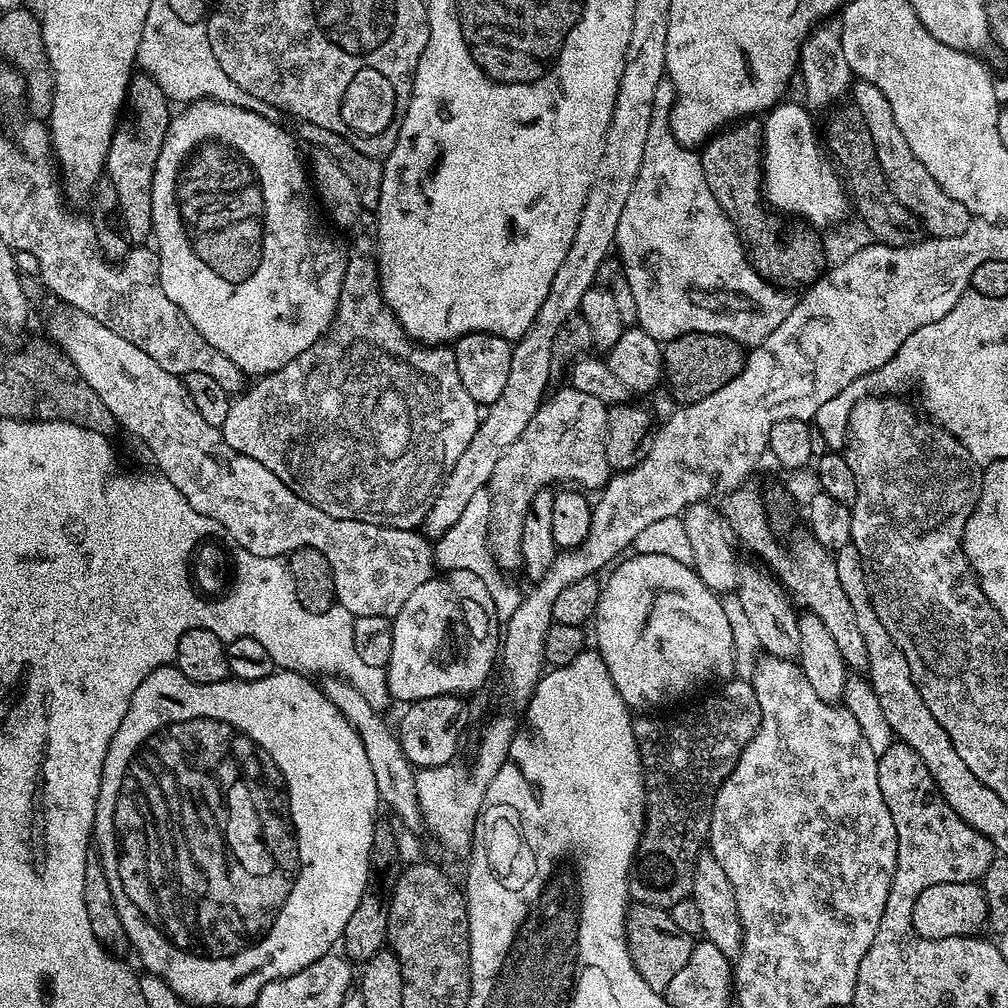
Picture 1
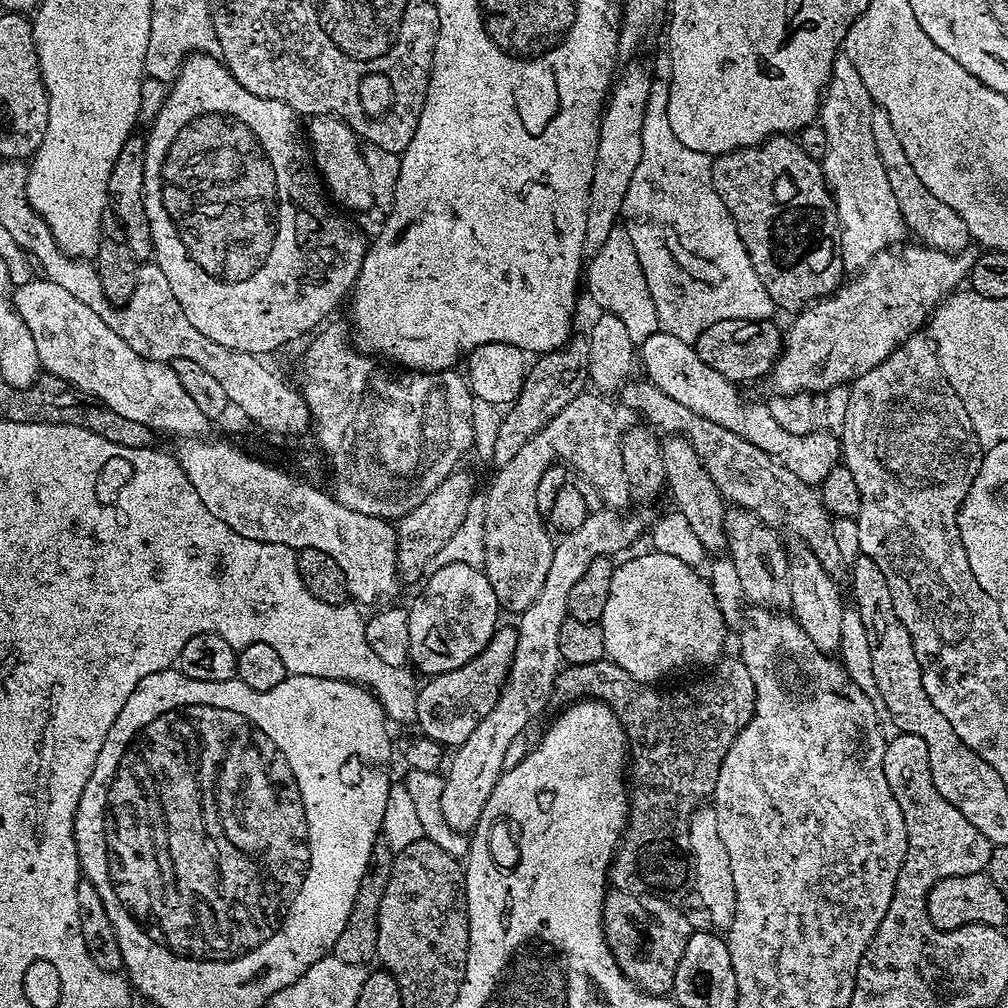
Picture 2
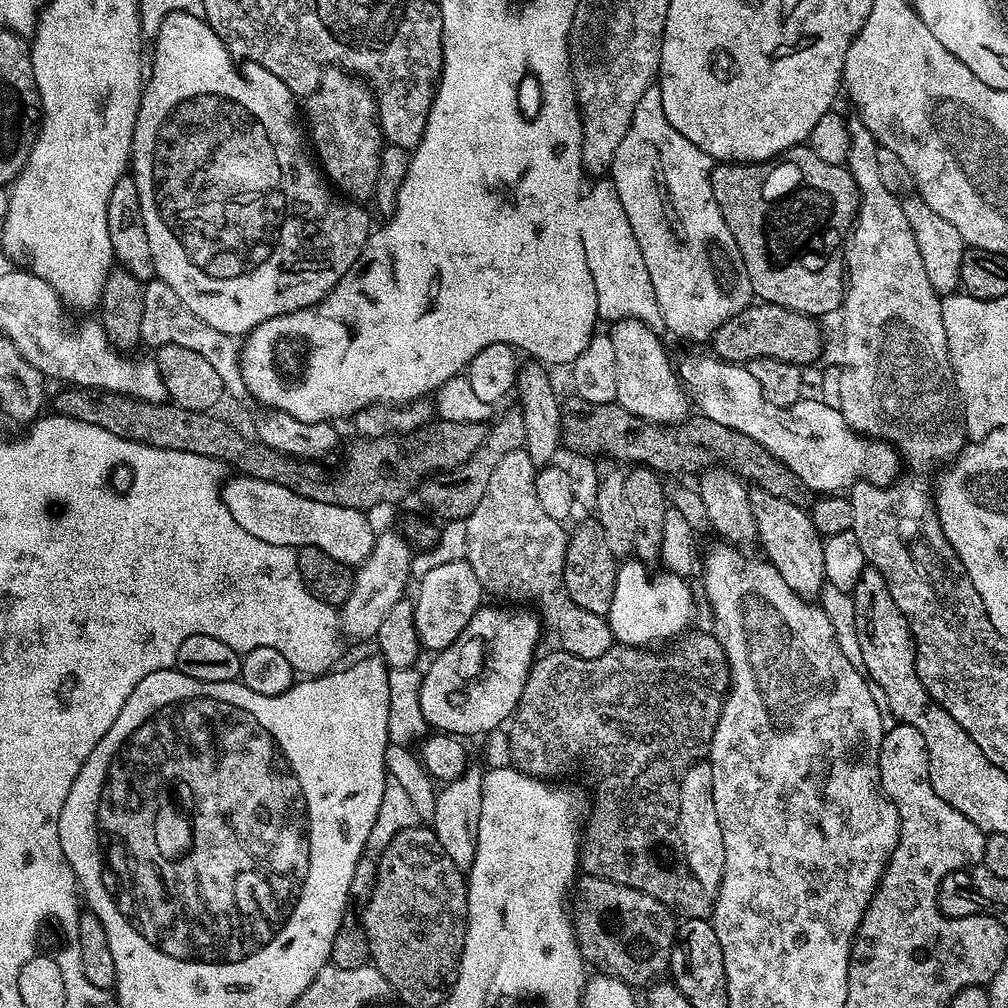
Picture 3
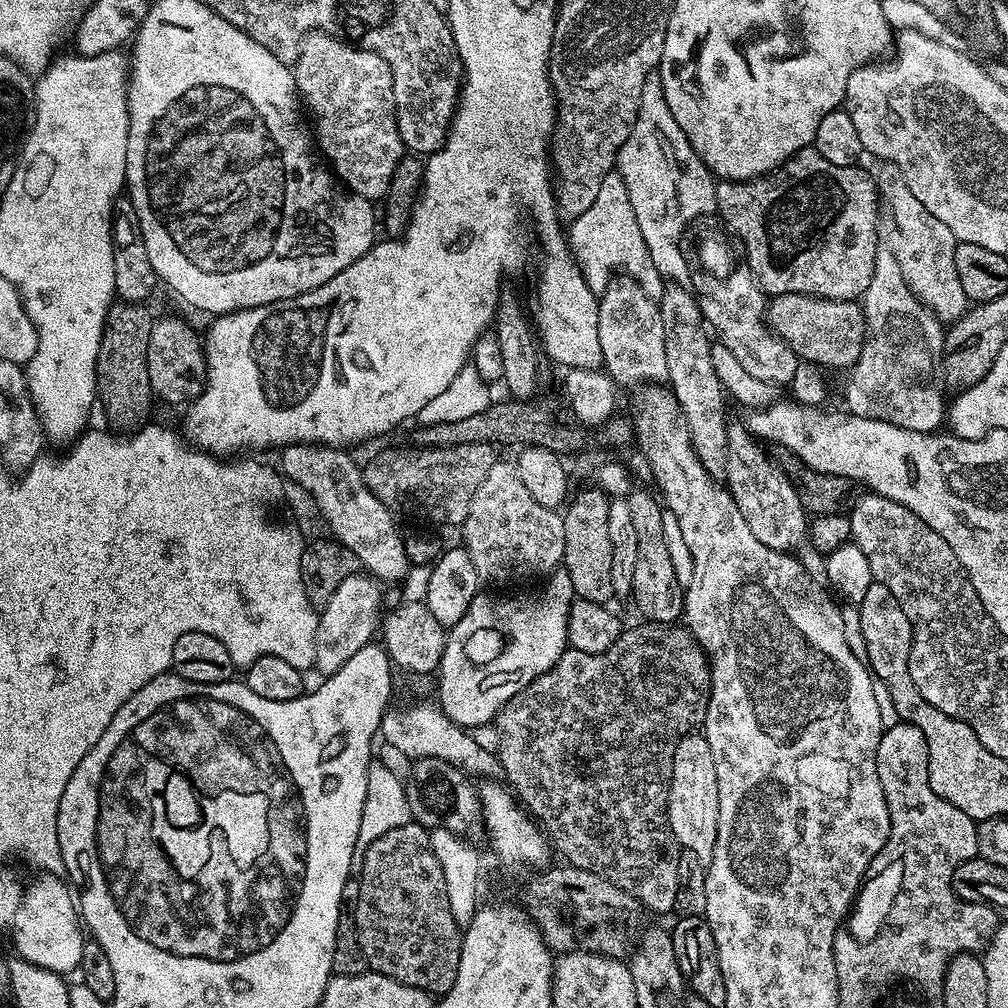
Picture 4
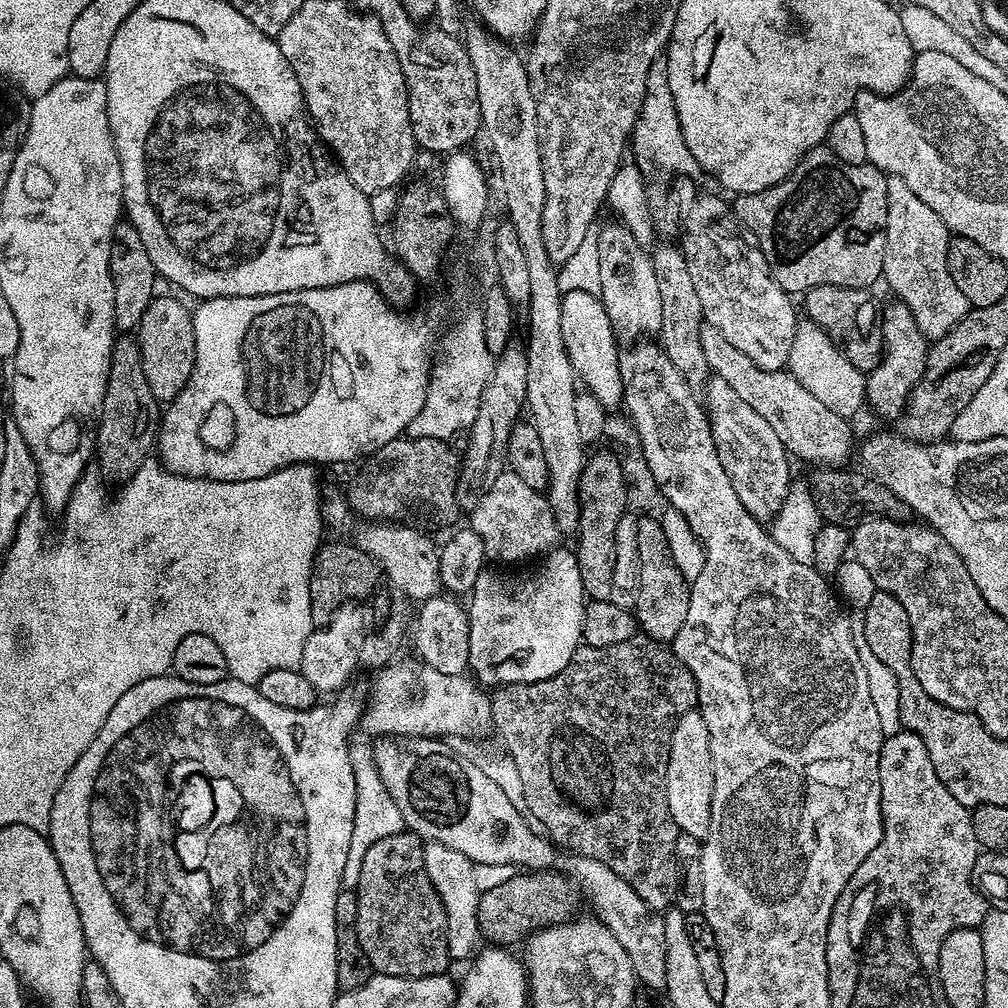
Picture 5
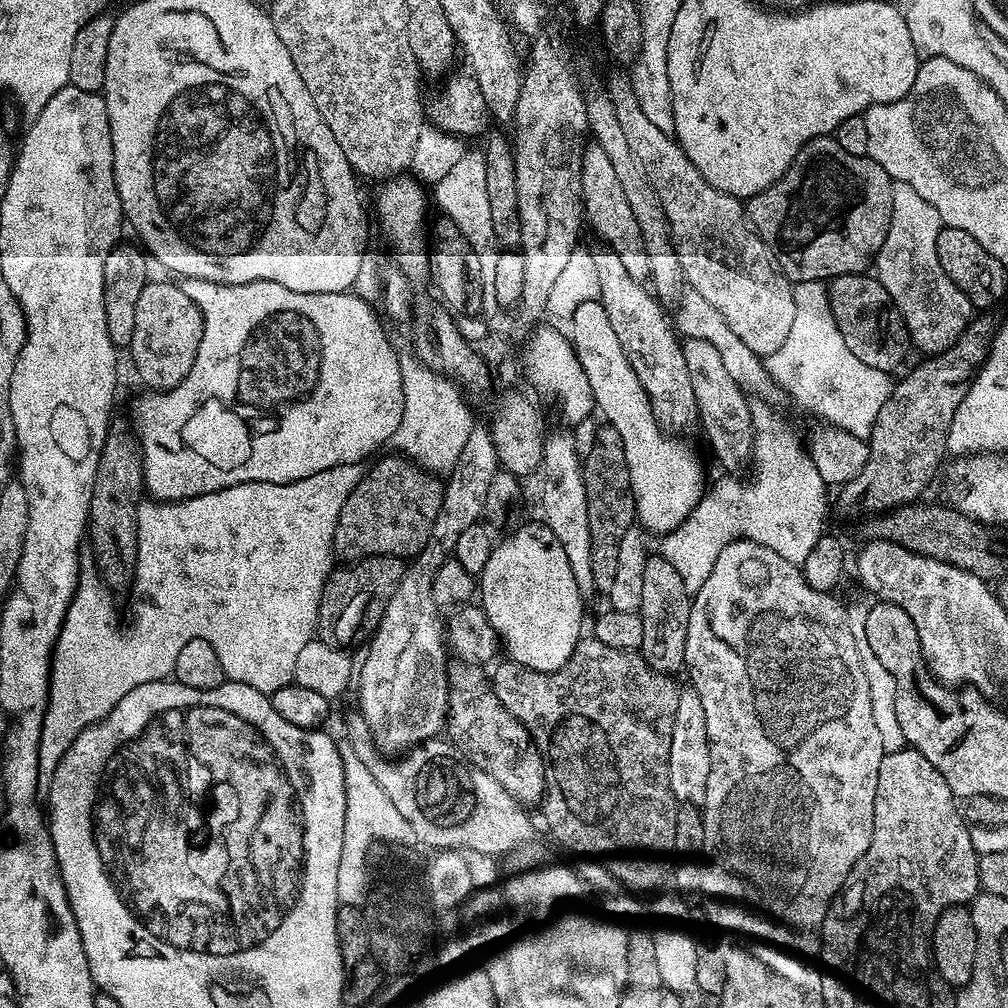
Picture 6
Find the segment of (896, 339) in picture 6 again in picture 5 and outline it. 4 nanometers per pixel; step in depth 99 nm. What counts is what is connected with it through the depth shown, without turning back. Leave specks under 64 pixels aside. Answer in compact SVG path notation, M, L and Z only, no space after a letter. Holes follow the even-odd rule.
M827 284L826 286L809 288L802 296L804 308L808 311L807 319L811 323L817 324L836 344L836 347L844 353L844 357L865 374L872 371L875 364L880 361L880 353L884 351L884 335L880 325L882 312L878 304L876 308L875 302L872 301L872 294L866 288L847 288L846 286L830 286Z

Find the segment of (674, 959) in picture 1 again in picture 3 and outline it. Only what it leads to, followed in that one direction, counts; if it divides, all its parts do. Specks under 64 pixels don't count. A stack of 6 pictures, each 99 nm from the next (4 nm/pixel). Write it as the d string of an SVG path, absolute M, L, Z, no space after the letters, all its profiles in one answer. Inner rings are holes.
M587 874L579 877L570 900L572 928L576 931L576 942L580 945L580 955L597 973L613 976L629 986L644 984L648 986L669 971L672 962L672 947L676 941L677 917L672 917L669 905L663 900L656 900L642 890L622 886L618 882L604 880L600 876Z

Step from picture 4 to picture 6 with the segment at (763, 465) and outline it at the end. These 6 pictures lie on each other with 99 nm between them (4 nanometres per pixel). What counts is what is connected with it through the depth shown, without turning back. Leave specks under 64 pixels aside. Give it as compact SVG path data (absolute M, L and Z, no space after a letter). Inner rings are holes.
M687 337L682 343L682 358L686 358L686 370L690 374L690 386L694 390L696 399L696 415L699 427L704 427L704 436L716 455L716 460L724 468L729 468L729 473L736 474L740 467L747 465L752 459L752 439L754 438L754 426L752 425L752 404L744 389L730 378L722 357L718 350L710 346L710 342L702 342L702 338Z

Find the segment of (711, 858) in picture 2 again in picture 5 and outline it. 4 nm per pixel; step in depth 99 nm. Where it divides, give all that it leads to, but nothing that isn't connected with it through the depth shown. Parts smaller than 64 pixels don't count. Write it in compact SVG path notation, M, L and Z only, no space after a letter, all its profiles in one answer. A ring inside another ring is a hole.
M699 710L683 712L672 728L670 758L666 766L666 802L677 828L685 836L692 836L701 842L710 834L710 810L714 798L714 762L710 758L710 730L706 730L706 718Z

